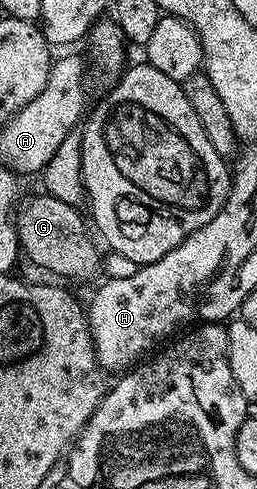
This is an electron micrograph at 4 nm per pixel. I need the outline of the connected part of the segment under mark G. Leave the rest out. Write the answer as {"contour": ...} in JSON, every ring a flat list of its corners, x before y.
{"contour":[[45,193,34,195,24,203,17,208,16,226,18,245,25,258,27,255,40,270,63,275,66,279,90,279,94,274,99,274,100,254,98,255,98,247,94,244,95,236,84,215,82,220,75,204,65,203]]}

